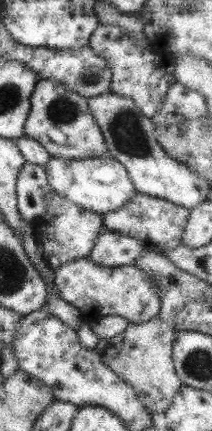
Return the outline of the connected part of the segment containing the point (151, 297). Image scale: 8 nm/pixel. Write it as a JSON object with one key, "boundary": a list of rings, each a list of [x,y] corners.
{"boundary":[[[82,258],[62,264],[53,272],[59,296],[73,305],[84,322],[95,324],[108,316],[123,317],[132,324],[140,324],[158,316],[160,296],[152,279],[144,271],[130,266],[109,268],[94,263],[90,258]]]}

